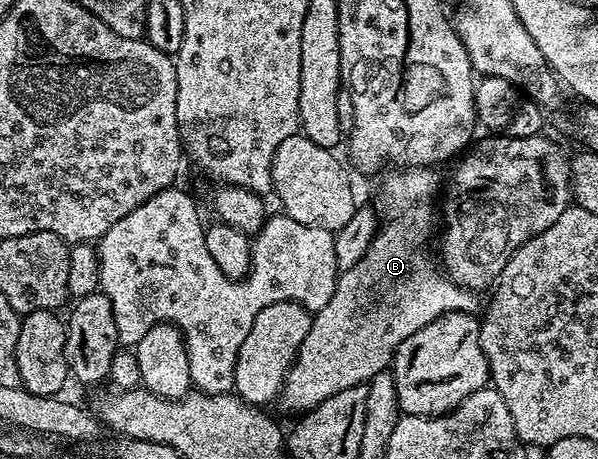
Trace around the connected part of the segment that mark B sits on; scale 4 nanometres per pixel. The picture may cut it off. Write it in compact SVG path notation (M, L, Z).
M406 165L401 169L387 170L381 176L383 179L378 187L376 207L382 224L362 259L339 274L332 301L328 301L324 309L313 312L308 337L304 337L280 392L280 403L288 410L305 413L320 405L320 401L328 401L332 393L369 383L376 373L387 370L393 364L396 349L400 349L400 345L408 341L416 329L424 329L424 325L440 316L453 311L477 312L479 296L473 290L454 283L440 266L435 252L433 255L425 251L426 242L434 235L434 198L439 198L444 183L443 176L434 171L437 170L430 165Z

